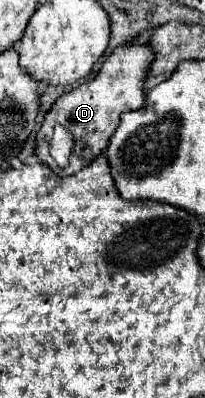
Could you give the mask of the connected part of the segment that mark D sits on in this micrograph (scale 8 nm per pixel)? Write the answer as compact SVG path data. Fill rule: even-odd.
M147 43L121 45L103 61L95 79L91 79L91 81L75 87L73 91L61 95L53 103L53 107L47 111L47 115L41 123L41 129L37 131L37 137L35 137L37 159L41 163L49 165L51 171L55 171L57 175L65 177L65 175L73 175L73 173L81 171L95 157L99 157L107 149L111 133L115 131L115 127L119 127L119 115L123 111L135 111L143 105L143 101L145 101L143 81L147 77L147 67L151 61L153 61L153 51ZM55 125L69 129L73 135L73 149L69 155L69 165L65 169L57 167L57 163L49 155L49 139L53 135Z

